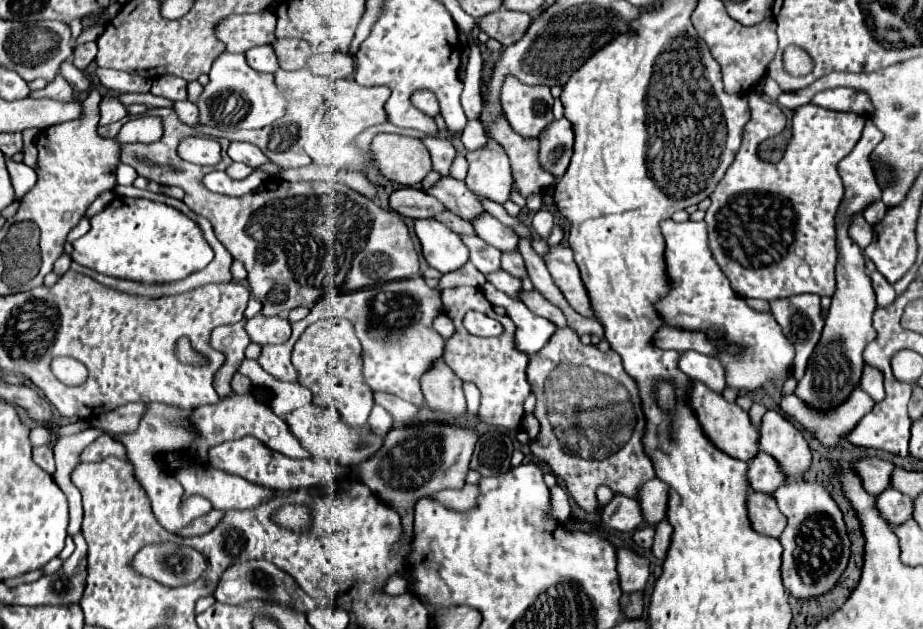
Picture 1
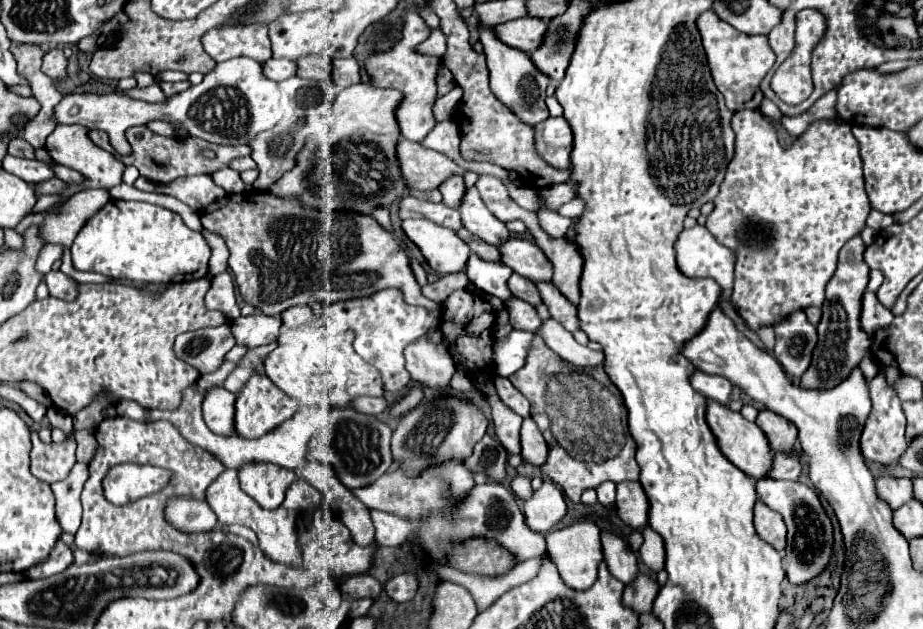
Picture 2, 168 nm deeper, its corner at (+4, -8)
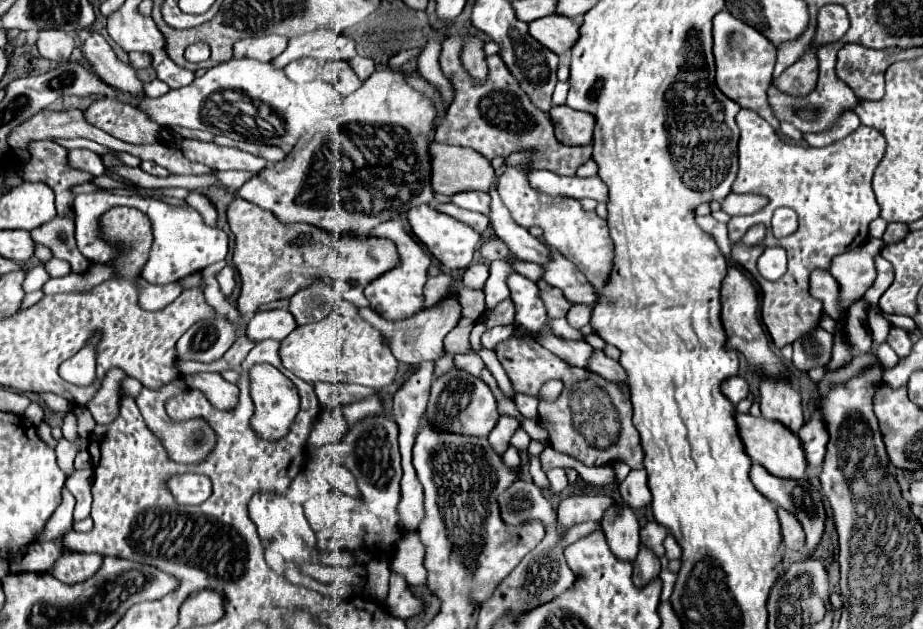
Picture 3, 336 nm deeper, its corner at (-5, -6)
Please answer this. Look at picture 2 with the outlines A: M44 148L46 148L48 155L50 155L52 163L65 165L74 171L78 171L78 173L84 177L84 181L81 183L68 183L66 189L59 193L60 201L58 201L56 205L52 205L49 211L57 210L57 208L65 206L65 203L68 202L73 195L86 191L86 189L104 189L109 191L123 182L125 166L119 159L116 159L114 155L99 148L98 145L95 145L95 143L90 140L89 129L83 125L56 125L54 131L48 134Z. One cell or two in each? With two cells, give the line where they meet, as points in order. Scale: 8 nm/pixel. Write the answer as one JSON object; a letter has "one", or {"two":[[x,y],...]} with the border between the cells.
{"A":"one"}

